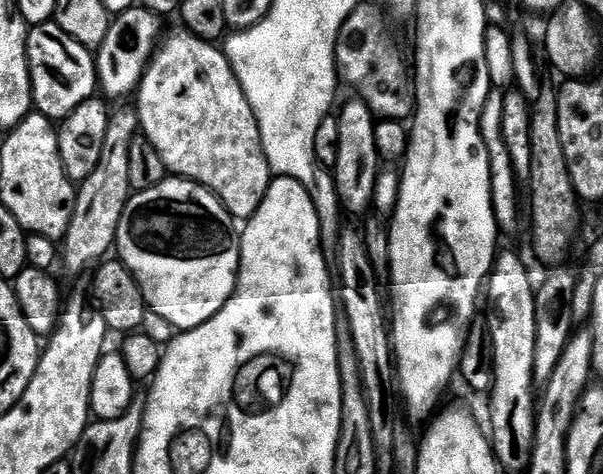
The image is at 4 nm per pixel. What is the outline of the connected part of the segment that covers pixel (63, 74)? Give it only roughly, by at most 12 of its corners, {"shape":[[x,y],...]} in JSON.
{"shape":[[56,21],[29,31],[36,113],[98,93],[95,54]]}

